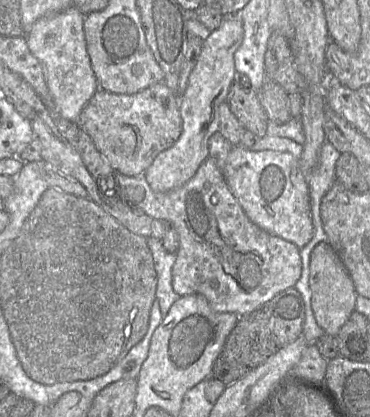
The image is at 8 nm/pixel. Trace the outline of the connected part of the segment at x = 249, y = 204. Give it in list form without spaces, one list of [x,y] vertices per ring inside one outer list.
[[[233,147],[222,168],[225,180],[234,197],[250,221],[269,234],[285,239],[299,249],[314,236],[309,187],[299,167],[299,161],[288,152],[251,151],[244,147]]]

